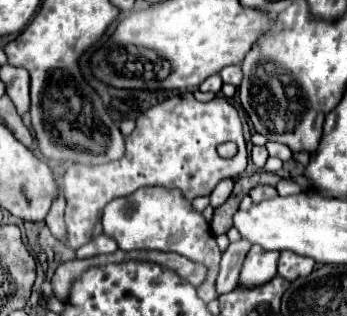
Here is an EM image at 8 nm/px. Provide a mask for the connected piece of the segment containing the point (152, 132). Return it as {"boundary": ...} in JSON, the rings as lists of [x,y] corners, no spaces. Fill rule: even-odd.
{"boundary":[[[192,93],[170,97],[136,119],[136,129],[126,137],[126,153],[118,161],[102,165],[72,163],[64,173],[66,197],[66,239],[70,249],[78,249],[94,237],[94,227],[102,217],[102,209],[116,197],[126,197],[140,187],[170,187],[180,189],[186,199],[210,195],[218,181],[238,177],[246,169],[246,143],[242,137],[242,121],[238,111],[216,95],[208,103],[200,103]],[[234,141],[238,153],[232,159],[222,159],[216,153],[220,143]]]}

